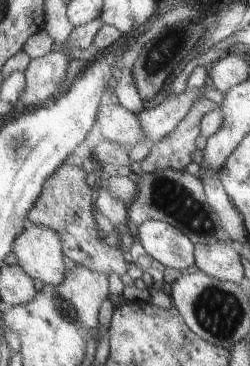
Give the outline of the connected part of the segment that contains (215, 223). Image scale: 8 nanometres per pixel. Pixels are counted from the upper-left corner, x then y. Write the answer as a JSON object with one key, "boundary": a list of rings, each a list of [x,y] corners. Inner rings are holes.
{"boundary":[[[157,168],[155,172],[135,172],[137,184],[139,184],[139,196],[135,198],[131,208],[131,222],[137,226],[159,220],[175,226],[187,238],[193,240],[193,244],[215,244],[215,242],[233,242],[231,236],[223,230],[221,218],[217,212],[209,206],[209,200],[205,194],[205,186],[201,178],[195,178],[187,170],[175,170],[175,168]],[[195,184],[195,188],[193,188]]]}

